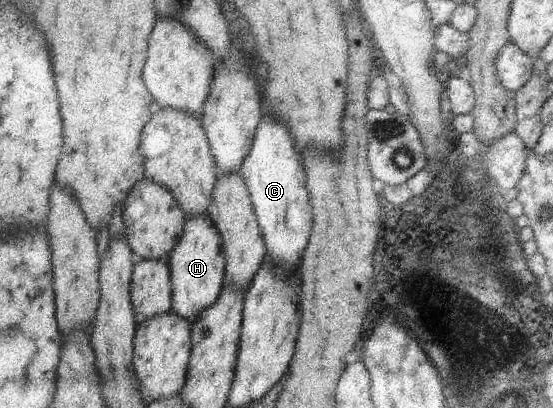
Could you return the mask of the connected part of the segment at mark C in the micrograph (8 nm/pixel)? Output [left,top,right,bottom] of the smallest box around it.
[239,120,315,262]

